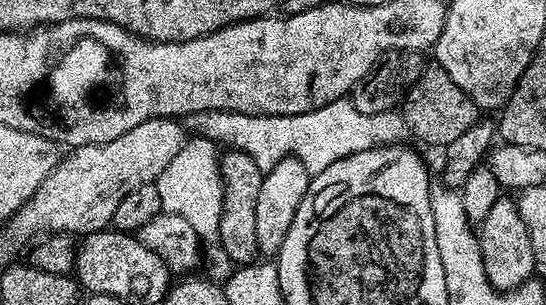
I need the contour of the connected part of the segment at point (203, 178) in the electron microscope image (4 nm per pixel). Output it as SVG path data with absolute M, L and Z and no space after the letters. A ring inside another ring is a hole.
M187 137L185 144L176 152L172 164L160 172L157 188L163 211L182 216L192 228L196 228L203 243L217 243L220 212L222 211L222 177L218 167L220 150L213 141L199 137Z

